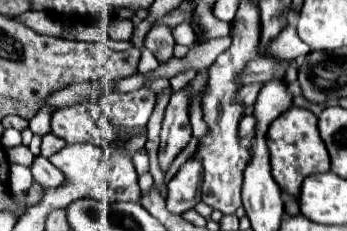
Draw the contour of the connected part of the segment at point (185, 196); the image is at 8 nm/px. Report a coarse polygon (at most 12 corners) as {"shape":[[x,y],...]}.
{"shape":[[186,160],[168,184],[166,210],[184,214],[200,202],[202,166]]}

